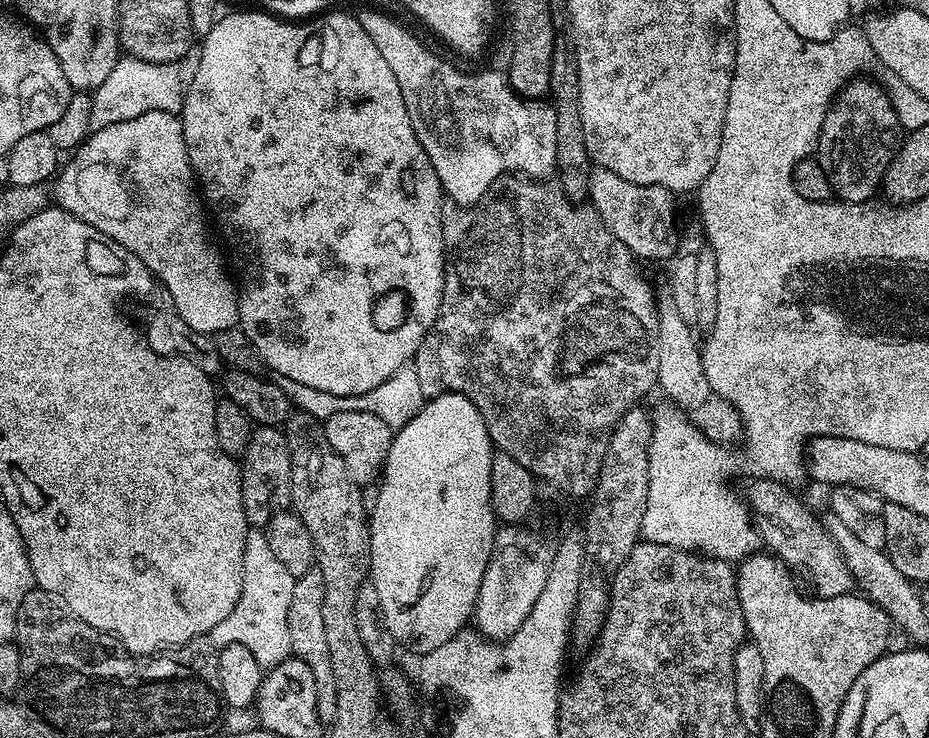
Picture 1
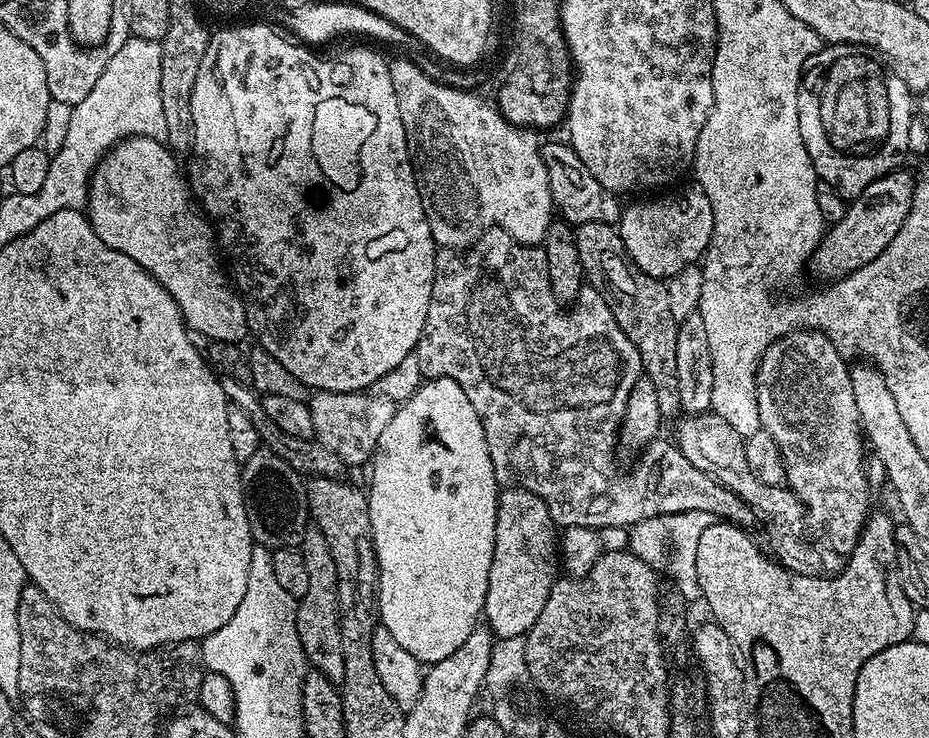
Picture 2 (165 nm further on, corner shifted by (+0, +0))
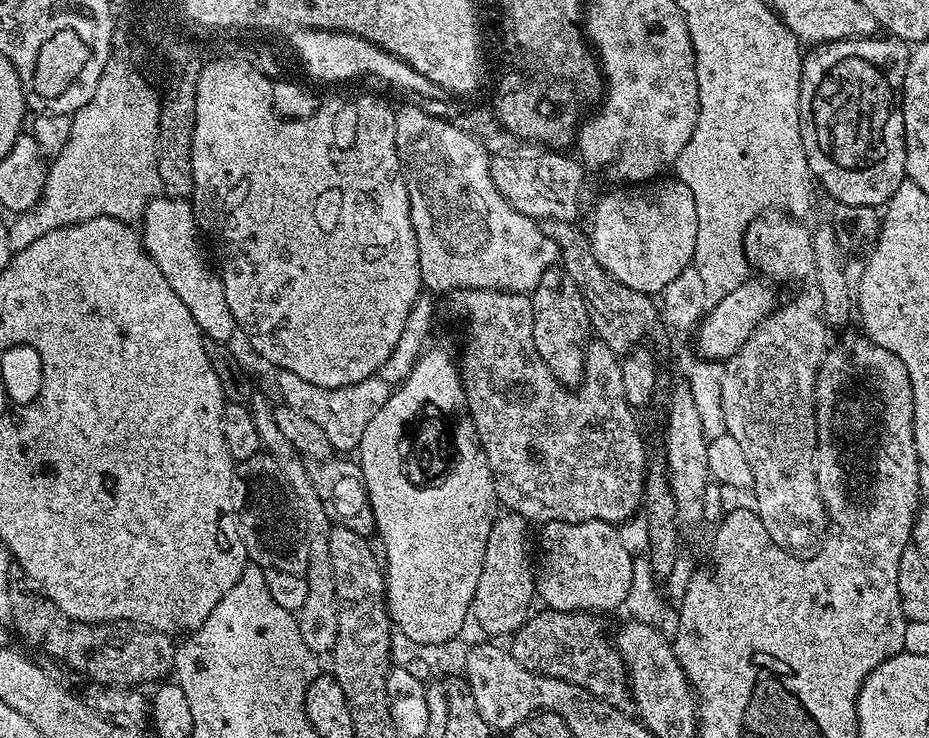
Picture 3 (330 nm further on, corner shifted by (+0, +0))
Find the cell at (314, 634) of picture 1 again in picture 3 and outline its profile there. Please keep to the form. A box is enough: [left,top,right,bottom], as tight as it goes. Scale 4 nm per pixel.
[250,394,338,658]

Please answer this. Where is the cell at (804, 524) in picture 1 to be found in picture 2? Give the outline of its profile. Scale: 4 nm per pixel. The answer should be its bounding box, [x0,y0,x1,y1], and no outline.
[414,230,754,530]

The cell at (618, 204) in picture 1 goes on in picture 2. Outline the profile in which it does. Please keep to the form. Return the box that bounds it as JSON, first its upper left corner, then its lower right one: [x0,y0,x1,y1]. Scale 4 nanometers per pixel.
[541,143,622,226]

